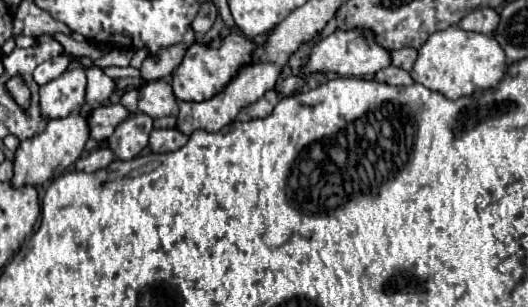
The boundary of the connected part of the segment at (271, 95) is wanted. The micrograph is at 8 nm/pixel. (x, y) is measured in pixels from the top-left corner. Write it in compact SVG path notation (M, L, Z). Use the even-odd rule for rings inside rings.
M267 90L265 96L261 96L261 98L259 98L257 102L253 102L253 104L249 104L247 108L243 108L243 114L247 116L247 120L269 116L269 114L271 114L271 108L275 108L277 102L279 102L277 92L275 92L275 90Z

